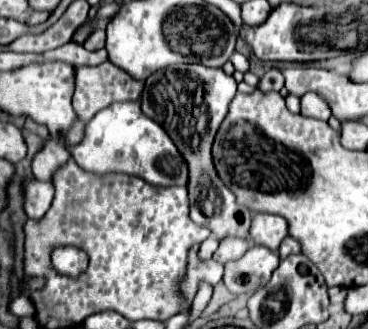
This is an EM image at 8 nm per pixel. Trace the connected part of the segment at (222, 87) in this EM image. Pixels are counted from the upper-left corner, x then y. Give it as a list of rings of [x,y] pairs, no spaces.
[[[176,63],[168,69],[160,69],[146,79],[142,91],[142,111],[160,123],[160,127],[172,137],[174,145],[180,149],[182,157],[188,163],[188,199],[190,199],[190,217],[198,225],[210,227],[216,239],[238,235],[244,237],[252,223],[252,213],[248,207],[242,207],[236,201],[236,195],[220,179],[214,159],[212,143],[220,129],[220,123],[228,115],[228,105],[236,95],[234,77],[226,75],[222,69],[212,69],[204,65],[186,65]]]

